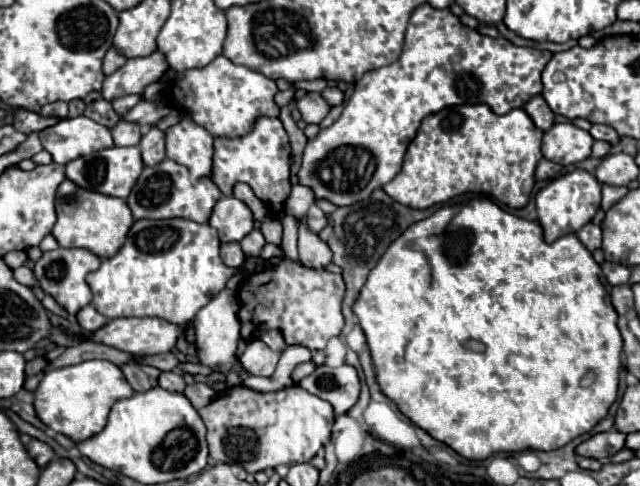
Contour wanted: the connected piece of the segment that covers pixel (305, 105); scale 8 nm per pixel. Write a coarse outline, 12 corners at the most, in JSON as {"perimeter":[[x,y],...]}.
{"perimeter":[[306,93],[296,107],[306,123],[320,123],[330,105],[320,93]]}

